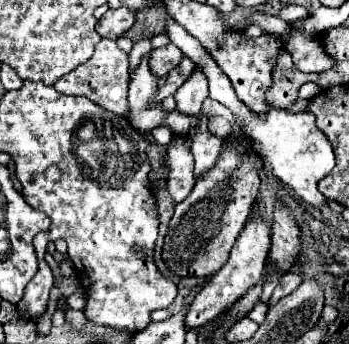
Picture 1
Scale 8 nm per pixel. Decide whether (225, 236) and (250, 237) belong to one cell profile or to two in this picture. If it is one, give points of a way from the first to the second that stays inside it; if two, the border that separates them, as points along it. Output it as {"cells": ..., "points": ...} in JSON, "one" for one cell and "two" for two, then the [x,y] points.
{"cells":"two","points":[[209,278],[213,277],[228,262],[230,251],[238,235],[240,235],[244,225],[253,215]]}

